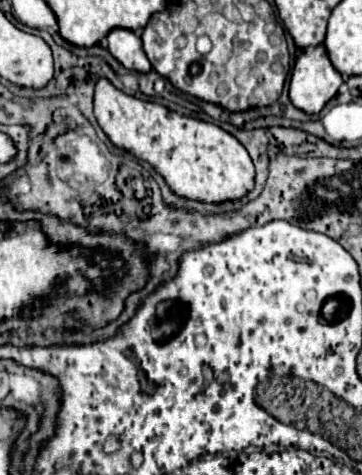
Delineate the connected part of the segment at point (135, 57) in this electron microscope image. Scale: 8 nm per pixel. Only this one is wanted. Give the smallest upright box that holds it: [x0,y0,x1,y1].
[106,29,150,73]

